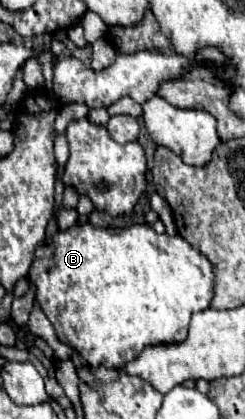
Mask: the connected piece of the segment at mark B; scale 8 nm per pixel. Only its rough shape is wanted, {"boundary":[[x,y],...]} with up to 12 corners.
{"boundary":[[89,223],[27,277],[59,339],[125,367],[185,341],[215,271],[183,237]]}

